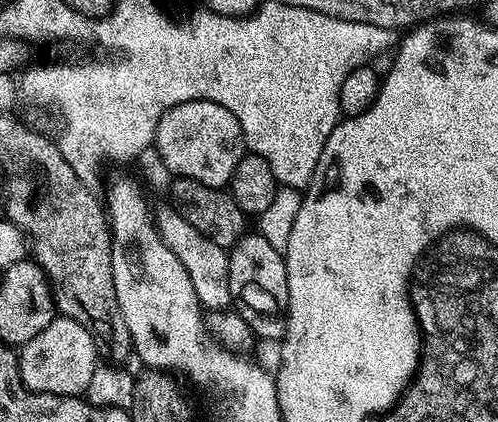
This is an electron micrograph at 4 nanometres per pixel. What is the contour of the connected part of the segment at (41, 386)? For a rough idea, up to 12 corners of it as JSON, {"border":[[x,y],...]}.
{"border":[[54,316],[20,347],[27,390],[84,395],[97,339]]}

